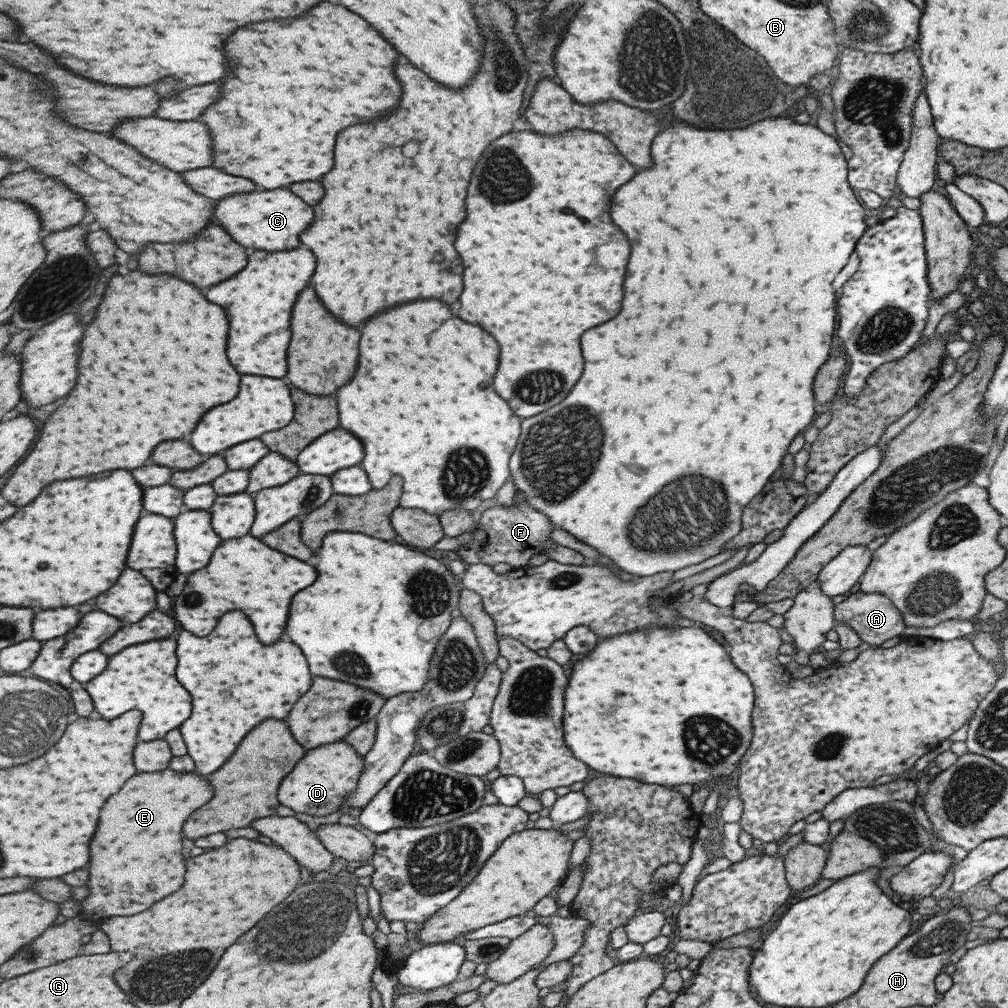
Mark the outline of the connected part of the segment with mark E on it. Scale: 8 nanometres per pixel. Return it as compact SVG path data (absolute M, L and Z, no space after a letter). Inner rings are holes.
M167 768L159 772L135 774L123 784L119 792L115 792L115 796L109 796L99 812L99 824L93 840L89 842L89 896L79 902L81 918L100 923L102 919L110 916L131 916L149 908L163 896L175 892L181 886L185 874L185 864L181 858L181 826L187 816L205 802L209 802L211 796L211 784L205 778L191 772L177 774Z

